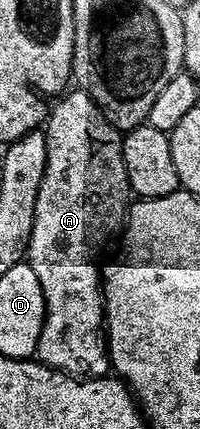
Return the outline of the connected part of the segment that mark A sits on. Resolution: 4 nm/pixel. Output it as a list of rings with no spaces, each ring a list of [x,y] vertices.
[[[70,89],[65,92],[57,100],[58,104],[49,108],[44,124],[46,132],[46,164],[44,165],[44,175],[40,181],[40,191],[36,193],[36,213],[32,221],[32,237],[30,244],[26,246],[26,259],[30,267],[36,273],[36,277],[40,281],[40,289],[44,289],[44,301],[46,302],[46,316],[44,317],[44,325],[42,332],[38,338],[37,354],[40,356],[41,362],[61,369],[63,372],[70,373],[75,369],[73,367],[82,367],[85,363],[90,363],[94,359],[94,354],[98,350],[103,350],[104,343],[98,340],[98,326],[103,326],[106,317],[106,304],[102,302],[102,275],[98,267],[94,264],[94,254],[97,253],[98,247],[102,247],[106,243],[106,238],[113,233],[114,230],[123,226],[124,220],[128,214],[128,203],[126,207],[126,198],[131,198],[130,183],[126,179],[126,170],[124,169],[124,157],[122,156],[122,140],[123,132],[117,127],[112,126],[104,117],[104,113],[92,101],[92,97],[88,97],[85,91],[81,89]]]

